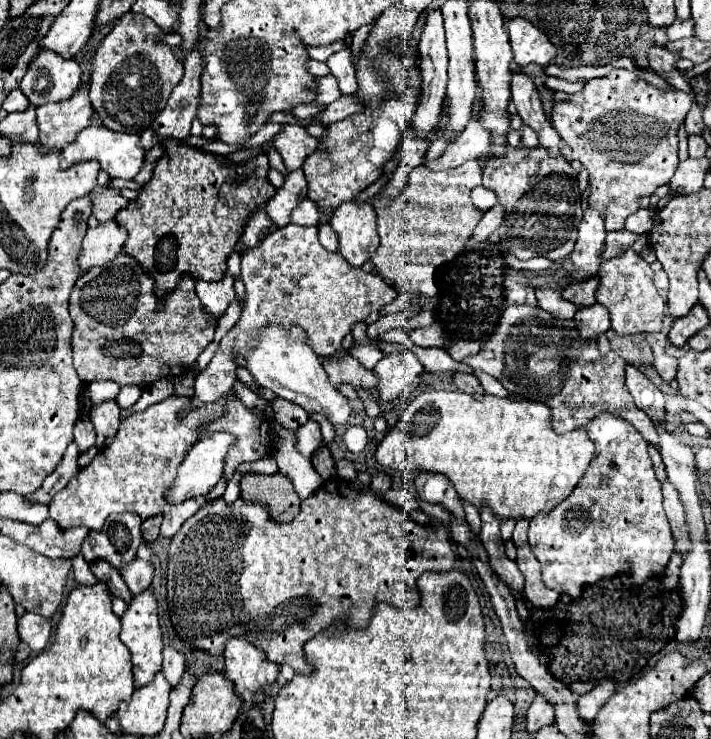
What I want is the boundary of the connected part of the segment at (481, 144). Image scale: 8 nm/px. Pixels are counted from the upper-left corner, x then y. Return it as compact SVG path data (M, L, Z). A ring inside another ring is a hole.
M471 120L469 126L465 128L465 132L461 134L461 138L457 142L453 142L451 146L447 146L445 152L441 154L441 158L425 162L423 166L431 168L435 172L461 166L463 162L487 152L487 148L491 148L489 140L491 140L491 134L481 126L481 122Z

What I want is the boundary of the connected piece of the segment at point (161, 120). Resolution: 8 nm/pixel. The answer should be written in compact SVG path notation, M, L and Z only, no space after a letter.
M195 46L195 50L187 56L187 60L183 62L183 66L185 66L185 74L183 74L183 78L181 78L181 82L177 84L177 88L173 90L173 94L171 94L171 100L167 102L167 106L163 108L163 112L157 116L157 120L153 122L153 126L151 128L147 128L143 134L141 134L141 138L139 138L139 146L145 150L145 152L149 152L155 144L159 144L159 142L163 142L163 140L183 140L183 138L187 138L189 136L189 128L191 128L191 122L193 122L193 118L195 118L195 112L197 112L197 104L199 104L199 94L201 94L201 82L199 82L199 76L201 76L201 70L203 70L203 66L201 66L201 54L199 54L199 48Z

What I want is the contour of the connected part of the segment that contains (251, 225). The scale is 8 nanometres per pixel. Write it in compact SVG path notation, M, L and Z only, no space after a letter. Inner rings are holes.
M259 208L257 212L253 212L253 216L247 220L247 230L241 236L241 246L239 246L239 254L255 248L255 244L259 244L259 240L263 240L263 236L267 236L267 232L277 230L273 226L273 222L267 218L265 210Z

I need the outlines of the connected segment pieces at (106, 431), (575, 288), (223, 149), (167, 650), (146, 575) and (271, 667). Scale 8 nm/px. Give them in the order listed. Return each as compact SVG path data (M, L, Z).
M107 400L91 410L91 422L97 430L97 444L95 448L101 452L103 448L111 446L111 440L115 438L115 432L119 430L121 422L121 410L115 404L115 400Z
M589 278L589 280L585 280L585 282L567 286L567 288L561 292L561 296L563 296L565 300L573 302L577 308L591 306L591 304L595 304L595 290L597 290L597 284L599 284L597 278Z
M213 140L213 142L205 144L201 150L203 150L203 152L213 152L213 154L219 154L219 156L225 156L225 154L237 152L237 148L231 148L231 146L227 146L227 144L223 146L223 142L219 142L219 140Z
M171 644L163 648L163 674L171 688L177 688L181 676L185 672L185 658L181 652L177 652Z
M137 558L123 566L123 580L127 582L127 586L133 594L139 594L139 592L143 592L143 588L151 586L153 566L149 562Z
M229 640L225 648L225 676L235 684L237 696L243 692L261 692L277 682L279 666L263 656L247 640Z

